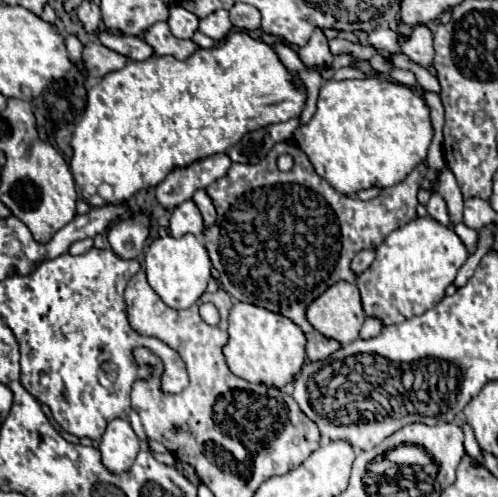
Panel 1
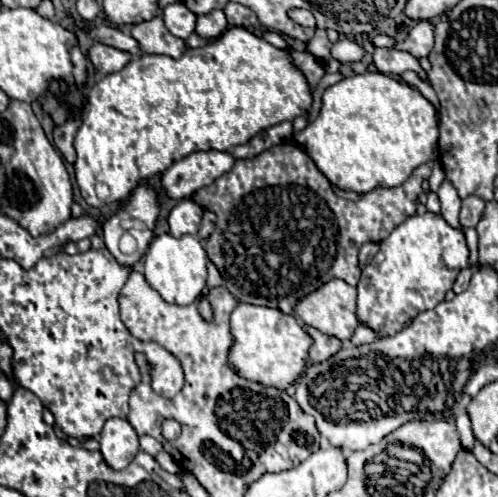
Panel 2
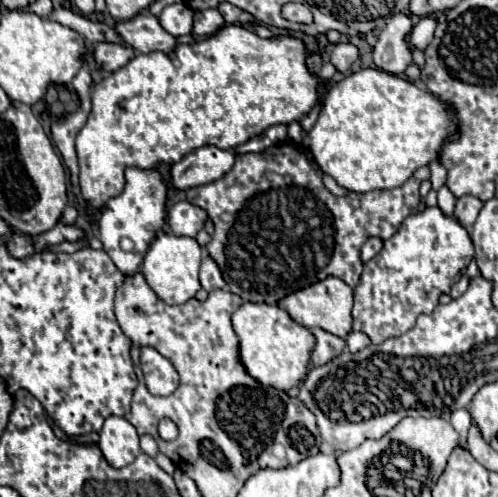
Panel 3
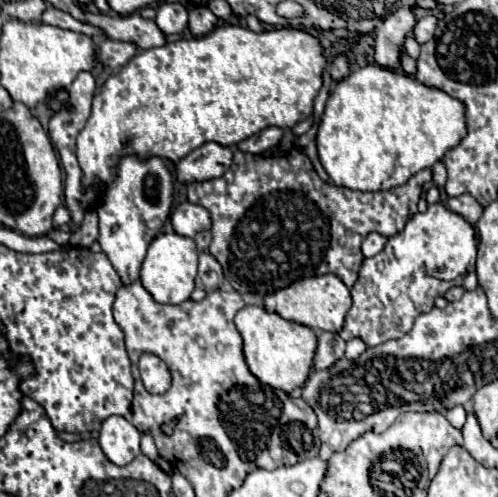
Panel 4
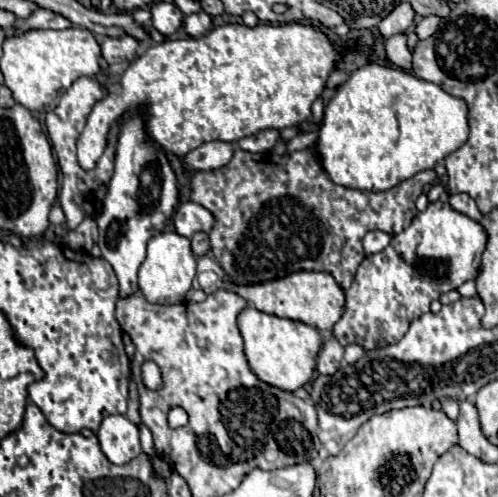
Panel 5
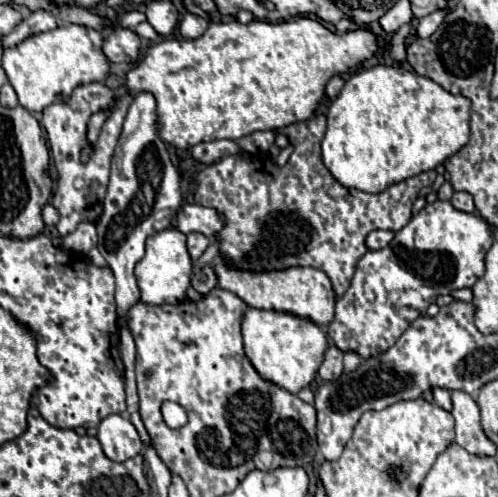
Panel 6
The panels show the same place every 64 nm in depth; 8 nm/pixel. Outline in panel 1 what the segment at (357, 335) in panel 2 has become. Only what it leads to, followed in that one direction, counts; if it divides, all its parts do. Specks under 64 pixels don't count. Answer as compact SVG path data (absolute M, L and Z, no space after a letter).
M368 318L366 322L364 322L364 326L362 326L362 330L360 330L360 338L372 338L372 336L376 336L380 330L382 330L382 320L378 320L378 318Z

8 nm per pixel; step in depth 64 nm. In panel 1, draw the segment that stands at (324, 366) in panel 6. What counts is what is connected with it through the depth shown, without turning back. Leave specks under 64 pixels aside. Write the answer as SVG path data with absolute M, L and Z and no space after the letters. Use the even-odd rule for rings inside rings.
M292 142L276 144L272 152L268 152L264 162L260 164L232 164L226 176L222 176L220 180L212 182L206 188L206 192L210 194L216 206L218 218L216 218L216 224L204 232L204 244L214 268L220 272L222 288L240 302L262 306L270 312L278 312L290 318L304 332L308 340L306 344L308 358L312 362L328 358L332 352L340 348L340 344L336 340L328 340L326 336L322 336L320 332L312 328L312 324L306 318L308 304L312 304L316 296L322 296L332 284L340 280L354 282L354 274L350 272L352 258L360 250L368 250L368 248L374 250L388 236L388 232L406 224L406 216L408 216L408 222L416 218L416 206L418 206L416 194L420 190L420 182L424 176L426 176L426 166L418 164L408 174L406 180L390 188L384 188L380 198L364 202L364 200L350 198L336 192L324 178L320 178L314 172L308 156ZM280 152L292 154L294 168L290 172L278 170L276 158ZM222 250L234 250L234 254L226 256L222 254Z

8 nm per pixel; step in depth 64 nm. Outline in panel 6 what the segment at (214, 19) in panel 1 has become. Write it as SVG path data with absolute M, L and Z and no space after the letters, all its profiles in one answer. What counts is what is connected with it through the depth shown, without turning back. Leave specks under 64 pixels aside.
M186 14L180 22L180 32L184 38L196 38L196 36L202 36L208 28L208 20L202 18L202 16L196 16L196 14Z

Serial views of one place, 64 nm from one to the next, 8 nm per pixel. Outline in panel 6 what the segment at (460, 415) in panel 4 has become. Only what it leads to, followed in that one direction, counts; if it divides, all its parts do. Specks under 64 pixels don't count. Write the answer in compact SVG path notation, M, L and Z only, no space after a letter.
M436 388L436 390L434 390L434 400L436 400L436 404L438 404L440 408L452 412L452 398L450 398L450 392L448 392L448 390Z

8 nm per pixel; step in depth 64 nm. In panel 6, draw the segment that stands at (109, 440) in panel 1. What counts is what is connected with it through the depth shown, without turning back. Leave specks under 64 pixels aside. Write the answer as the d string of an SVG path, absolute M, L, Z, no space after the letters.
M122 414L106 416L98 426L98 440L104 454L114 462L126 462L142 452L144 444L134 424Z

